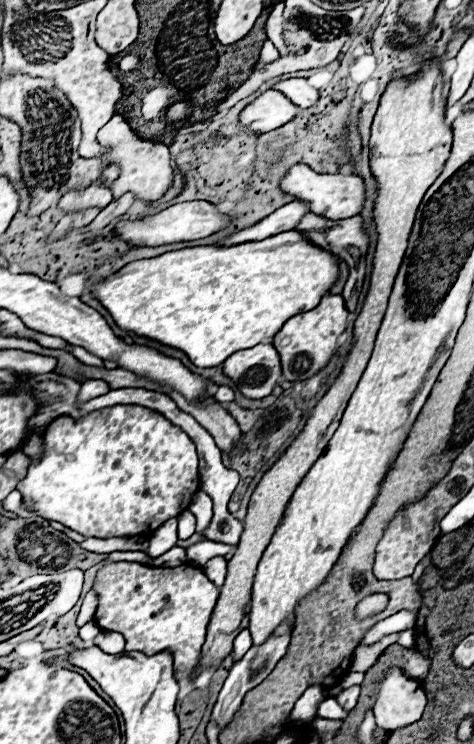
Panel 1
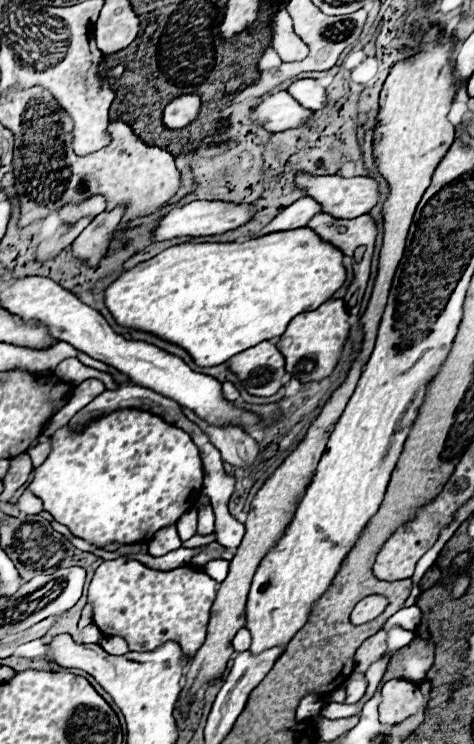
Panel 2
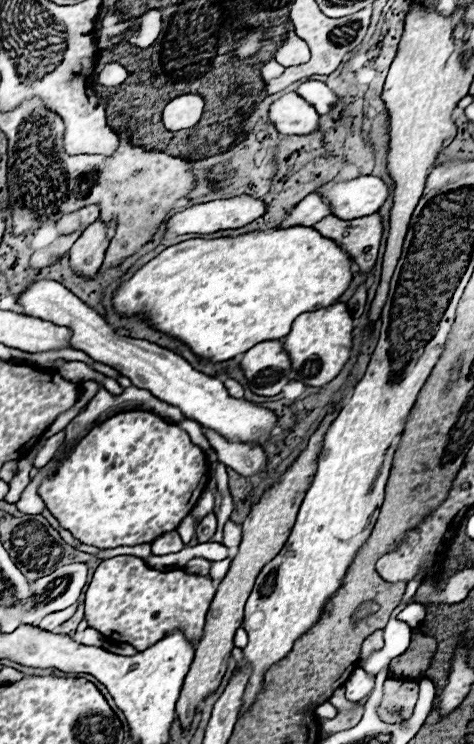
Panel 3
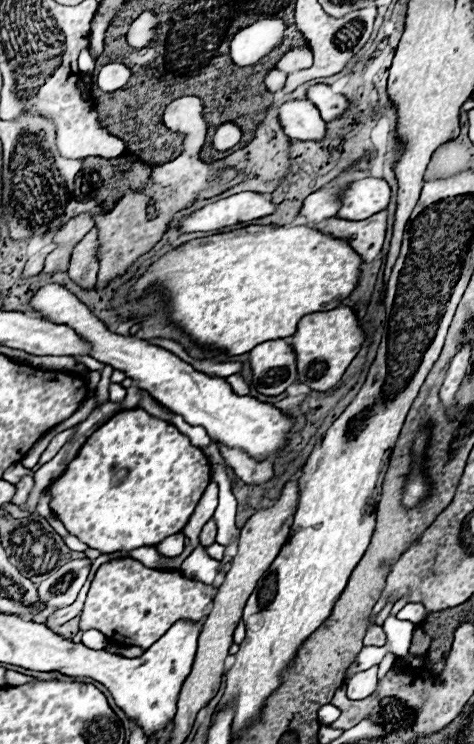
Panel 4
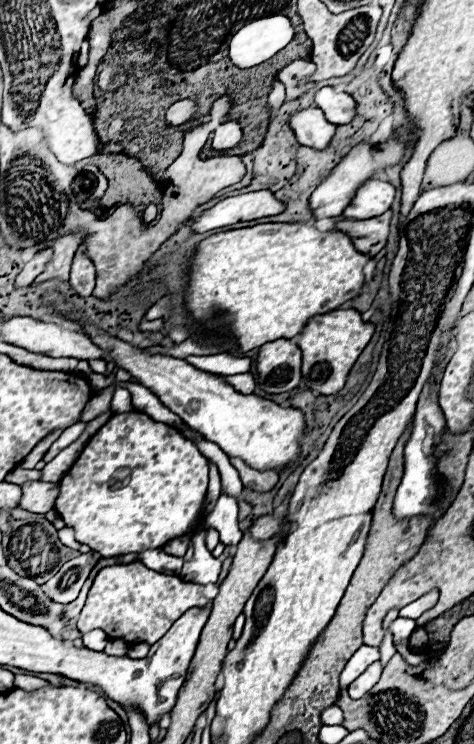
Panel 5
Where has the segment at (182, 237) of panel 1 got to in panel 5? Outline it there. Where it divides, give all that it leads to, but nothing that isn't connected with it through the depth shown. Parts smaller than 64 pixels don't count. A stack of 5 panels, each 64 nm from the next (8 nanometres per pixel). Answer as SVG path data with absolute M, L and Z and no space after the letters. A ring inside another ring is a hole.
M260 190L224 198L214 208L206 210L202 216L190 220L188 224L192 226L194 232L208 232L236 222L248 222L282 214L284 208L286 208L284 202L278 202L270 190Z

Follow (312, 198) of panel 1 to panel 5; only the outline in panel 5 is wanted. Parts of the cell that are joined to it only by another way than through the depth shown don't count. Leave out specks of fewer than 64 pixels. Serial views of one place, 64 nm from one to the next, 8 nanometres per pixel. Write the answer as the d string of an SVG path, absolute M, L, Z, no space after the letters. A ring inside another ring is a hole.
M370 180L358 190L354 202L346 208L344 216L350 220L368 220L390 210L396 198L396 188L384 180Z

